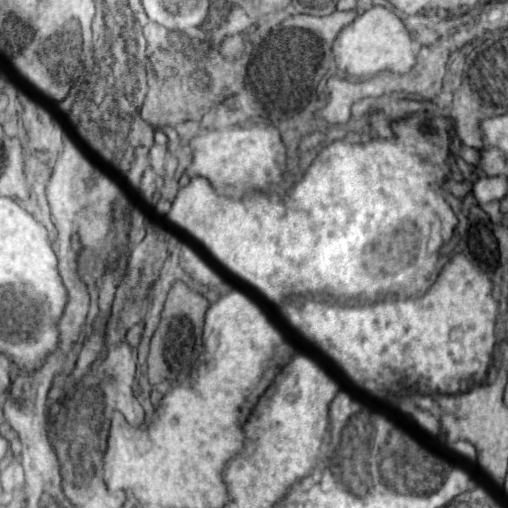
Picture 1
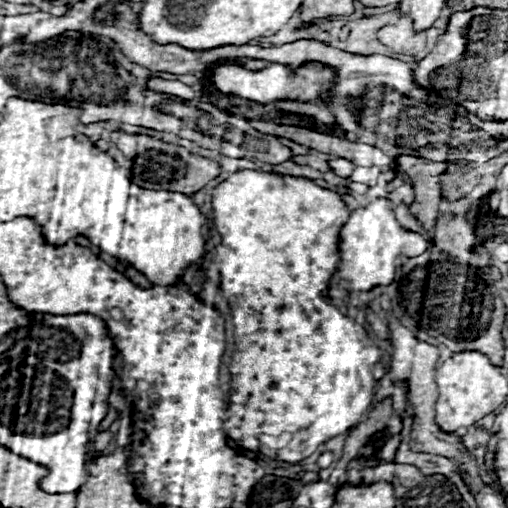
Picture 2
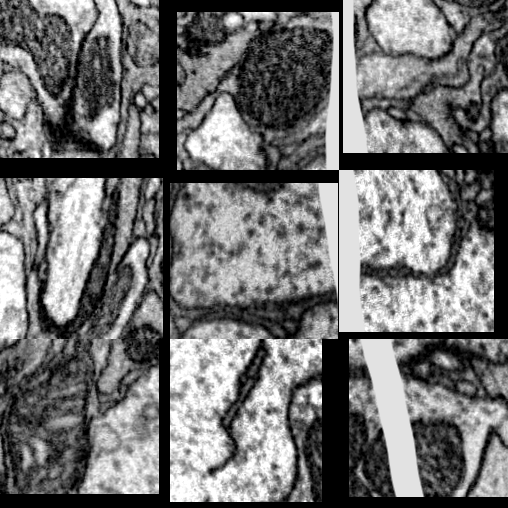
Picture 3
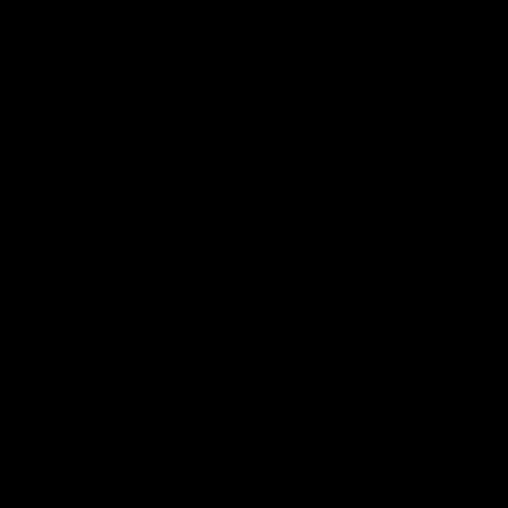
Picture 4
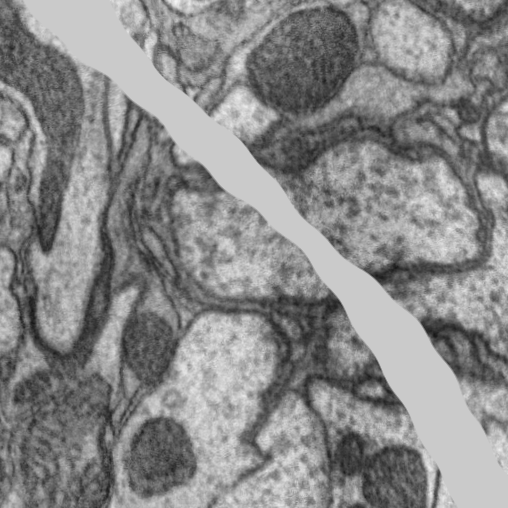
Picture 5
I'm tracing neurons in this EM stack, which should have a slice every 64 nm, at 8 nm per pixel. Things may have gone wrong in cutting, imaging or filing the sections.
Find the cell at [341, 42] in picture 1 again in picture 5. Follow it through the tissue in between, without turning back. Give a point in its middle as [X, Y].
[409, 40]

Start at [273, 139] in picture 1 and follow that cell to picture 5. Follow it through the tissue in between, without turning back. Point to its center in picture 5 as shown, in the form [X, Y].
[244, 117]

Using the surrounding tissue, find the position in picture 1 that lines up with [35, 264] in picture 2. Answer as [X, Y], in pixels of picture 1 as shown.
[276, 463]

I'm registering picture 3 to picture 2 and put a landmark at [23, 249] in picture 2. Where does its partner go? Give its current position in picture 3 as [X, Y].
[229, 479]

